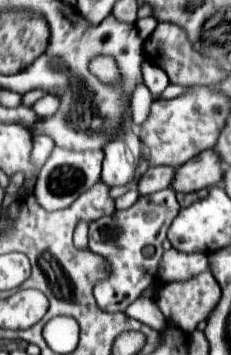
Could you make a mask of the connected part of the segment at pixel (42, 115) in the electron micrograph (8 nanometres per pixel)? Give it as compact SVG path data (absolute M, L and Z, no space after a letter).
M45 95L43 99L39 99L35 105L33 105L33 111L37 113L39 119L47 119L47 117L53 117L57 111L59 111L59 97L55 95Z

